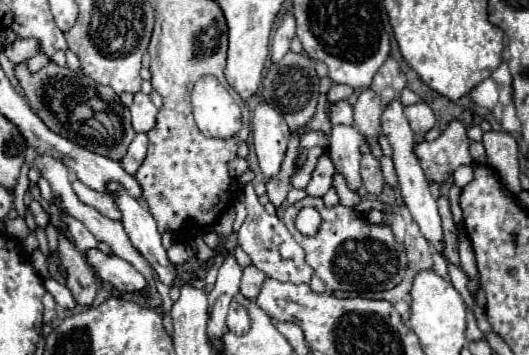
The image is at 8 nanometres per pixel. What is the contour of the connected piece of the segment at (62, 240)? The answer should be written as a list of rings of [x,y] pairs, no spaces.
[[[63,230],[57,232],[59,232],[59,258],[61,264],[67,268],[67,288],[71,290],[79,306],[91,306],[97,294],[97,282],[93,270],[85,262],[83,254],[79,254],[77,248],[71,244],[71,240],[65,236],[65,232]]]

